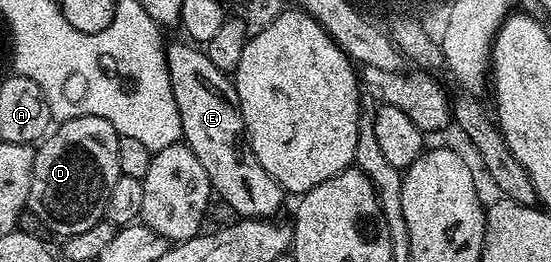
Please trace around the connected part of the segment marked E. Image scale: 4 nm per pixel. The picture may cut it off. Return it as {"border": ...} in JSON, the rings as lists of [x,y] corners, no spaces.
{"border":[[[170,43],[165,50],[165,61],[169,67],[171,90],[175,94],[175,106],[179,110],[179,122],[183,143],[203,162],[207,178],[214,193],[241,218],[268,220],[276,217],[281,203],[287,199],[285,189],[259,166],[259,158],[249,145],[245,135],[243,114],[237,106],[237,86],[230,73],[219,70],[207,58],[200,47],[192,43]]]}

